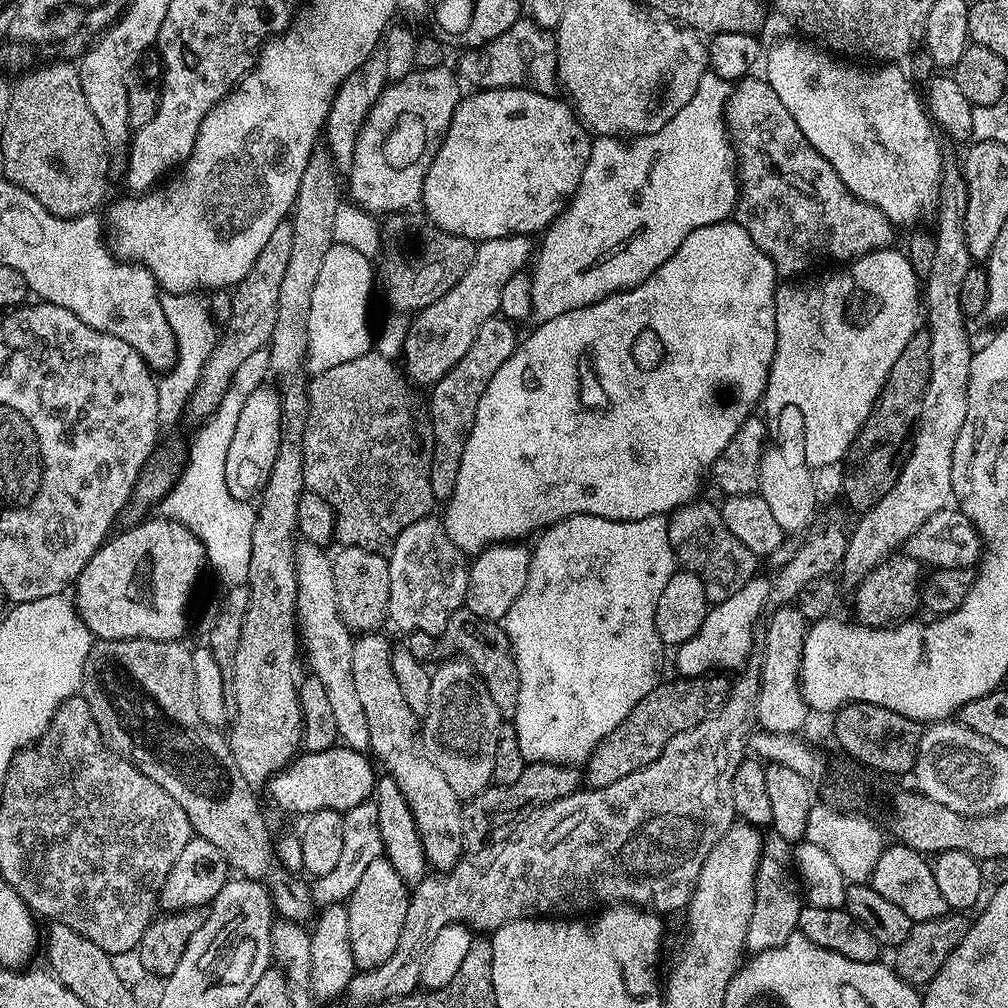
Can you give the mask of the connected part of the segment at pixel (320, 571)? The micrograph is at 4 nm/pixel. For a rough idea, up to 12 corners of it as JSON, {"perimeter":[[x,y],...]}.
{"perimeter":[[296,546],[302,656],[325,687],[338,740],[369,751],[353,633],[329,553]]}

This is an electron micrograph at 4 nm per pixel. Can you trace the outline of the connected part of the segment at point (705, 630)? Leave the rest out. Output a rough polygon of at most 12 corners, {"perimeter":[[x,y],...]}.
{"perimeter":[[769,581],[707,609],[675,649],[681,677],[745,667]]}

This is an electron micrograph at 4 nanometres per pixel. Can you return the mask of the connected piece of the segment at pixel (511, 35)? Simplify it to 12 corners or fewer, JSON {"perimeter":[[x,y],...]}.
{"perimeter":[[521,18],[461,51],[476,90],[558,86],[555,35]]}

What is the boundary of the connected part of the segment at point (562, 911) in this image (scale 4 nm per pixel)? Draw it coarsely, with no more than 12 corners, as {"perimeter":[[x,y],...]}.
{"perimeter":[[759,675],[650,766],[411,889],[347,999],[421,987],[442,926],[687,909],[737,814]]}

